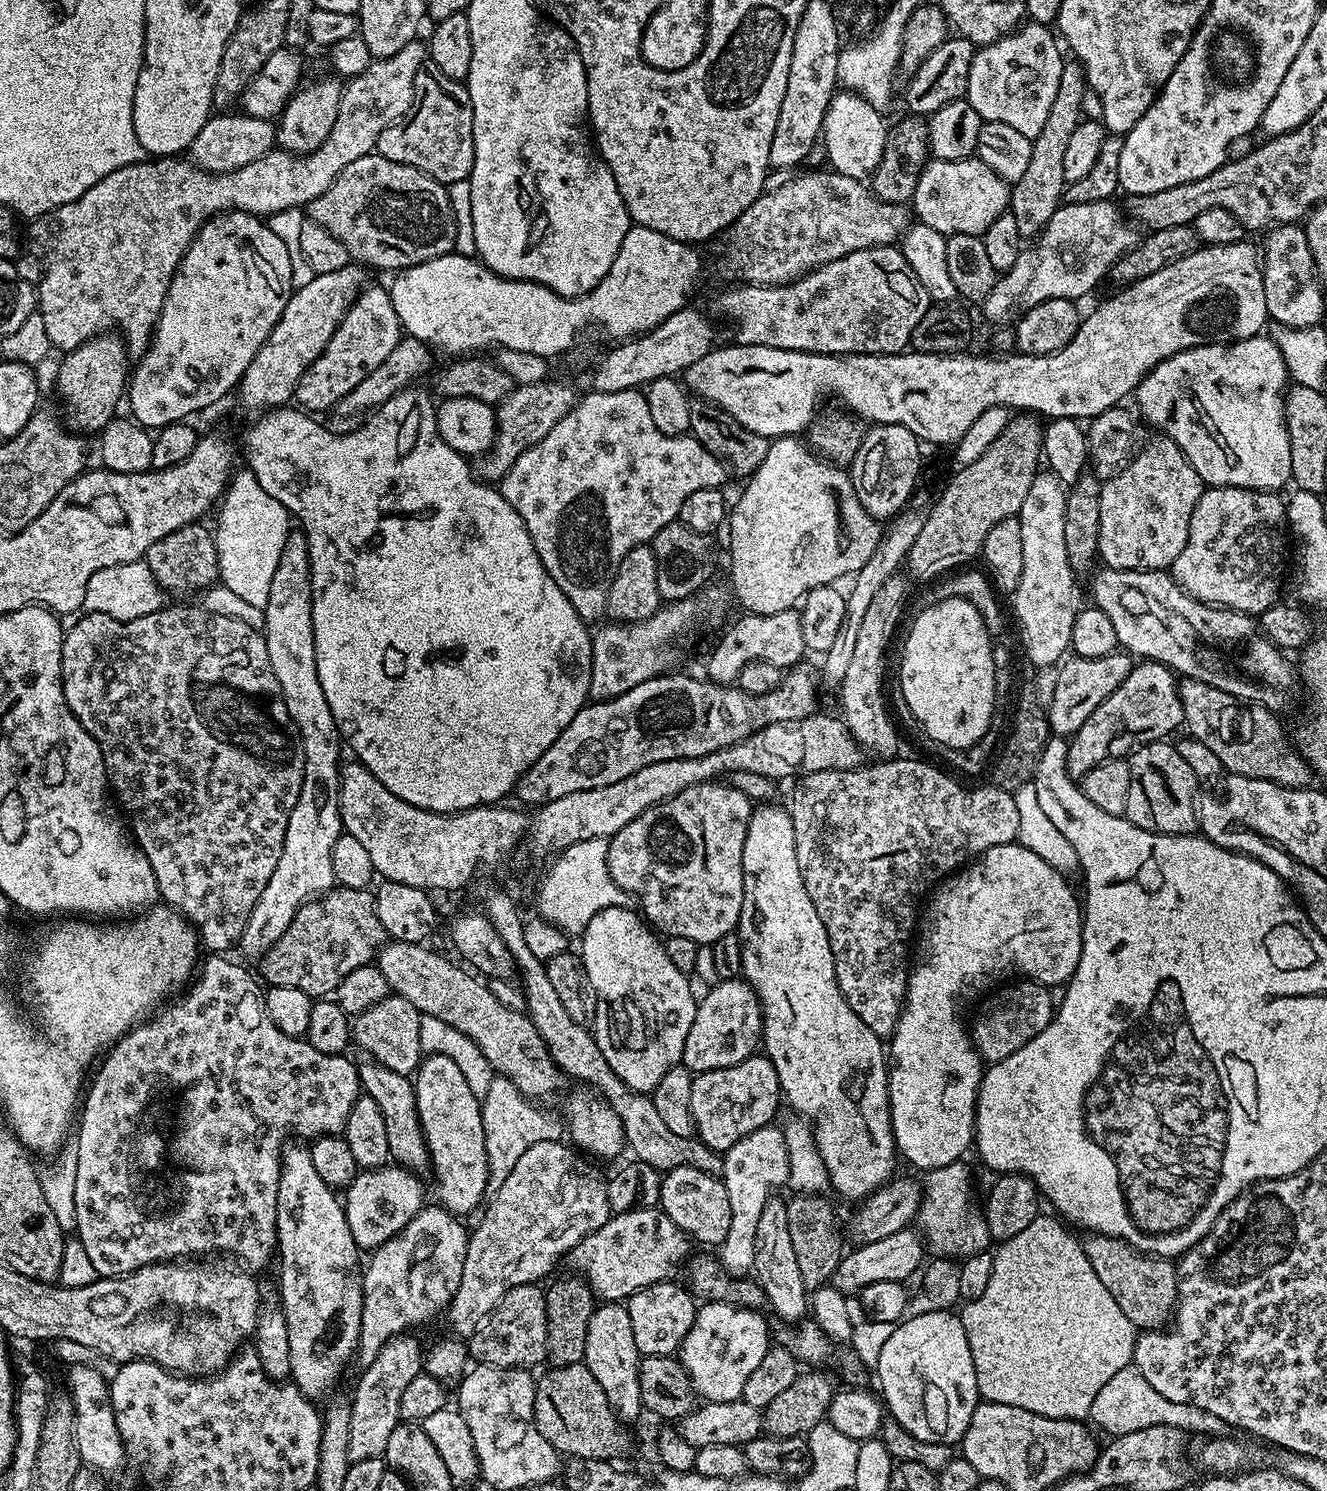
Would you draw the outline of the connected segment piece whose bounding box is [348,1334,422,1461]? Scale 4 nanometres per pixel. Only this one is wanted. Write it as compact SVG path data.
M415 1335L395 1336L375 1358L363 1369L360 1381L356 1384L356 1393L350 1396L350 1442L348 1443L349 1461L362 1458L383 1457L387 1438L400 1419L400 1399L406 1386L422 1372L422 1347Z

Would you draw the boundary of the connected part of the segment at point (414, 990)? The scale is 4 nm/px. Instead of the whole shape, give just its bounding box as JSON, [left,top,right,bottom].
[374,939,566,1102]

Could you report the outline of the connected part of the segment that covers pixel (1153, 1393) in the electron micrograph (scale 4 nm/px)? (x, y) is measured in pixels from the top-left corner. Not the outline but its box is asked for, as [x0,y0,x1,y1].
[1088,1366,1230,1438]

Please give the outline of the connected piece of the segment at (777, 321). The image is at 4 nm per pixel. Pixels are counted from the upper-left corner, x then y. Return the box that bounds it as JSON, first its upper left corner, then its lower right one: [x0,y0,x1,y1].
[716,244,930,356]

